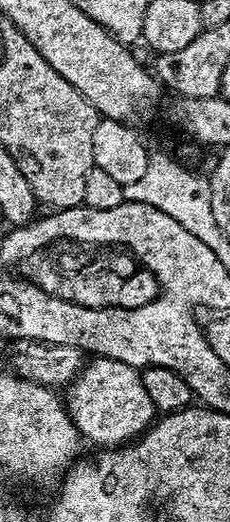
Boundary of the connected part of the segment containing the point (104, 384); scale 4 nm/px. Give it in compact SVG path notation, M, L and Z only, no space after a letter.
M91 356L83 364L82 371L75 375L69 382L67 393L64 393L64 404L70 417L74 420L74 426L79 434L90 441L95 441L98 447L117 447L127 444L139 437L150 428L156 417L156 410L152 399L148 399L148 391L144 388L142 374L135 366L128 363L120 363L111 357Z

